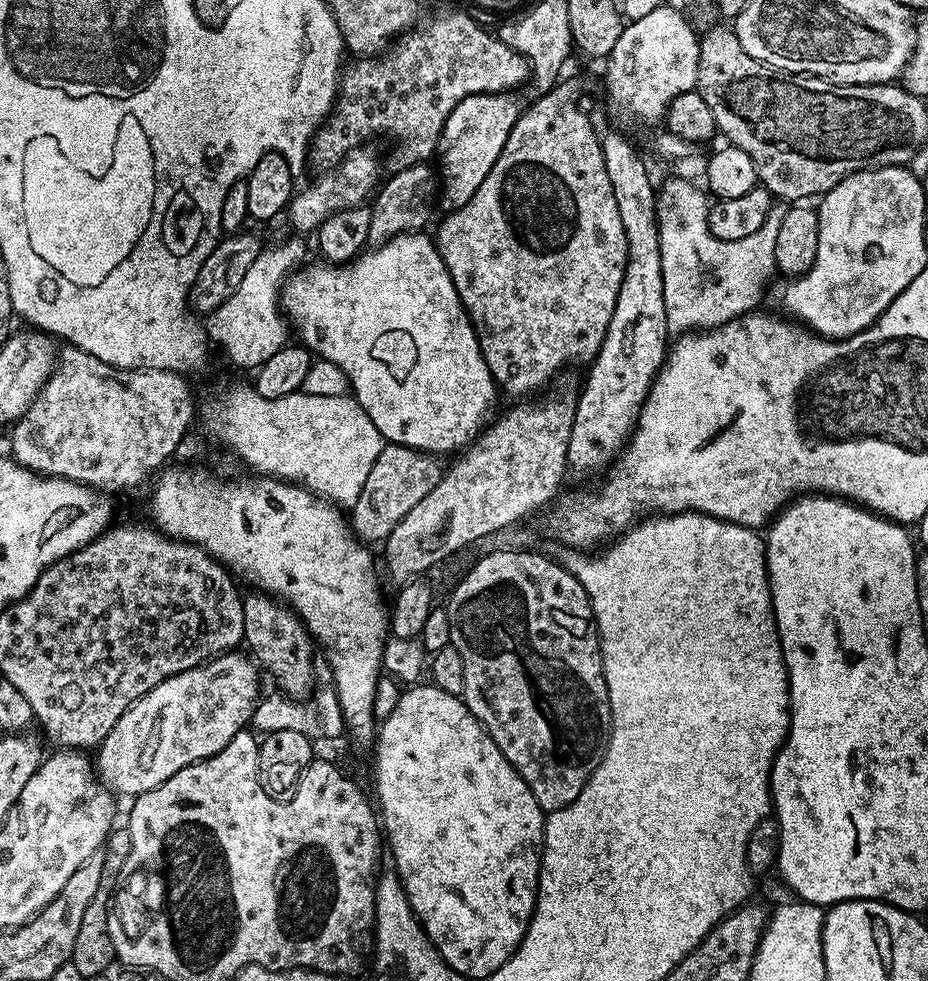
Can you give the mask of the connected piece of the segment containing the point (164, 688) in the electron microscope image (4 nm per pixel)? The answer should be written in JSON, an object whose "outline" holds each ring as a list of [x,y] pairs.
{"outline":[[[221,654],[182,674],[174,674],[158,682],[154,690],[128,707],[122,718],[114,722],[110,734],[104,736],[104,743],[98,748],[98,779],[103,787],[116,794],[121,792],[127,798],[146,794],[162,786],[162,782],[174,778],[178,770],[218,754],[218,750],[222,750],[222,746],[226,746],[226,742],[230,742],[234,734],[249,727],[248,719],[251,718],[252,711],[256,712],[258,708],[260,682],[252,676],[251,666],[242,657],[232,655],[236,654]]]}

